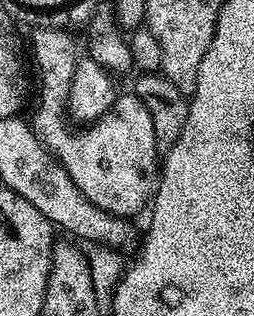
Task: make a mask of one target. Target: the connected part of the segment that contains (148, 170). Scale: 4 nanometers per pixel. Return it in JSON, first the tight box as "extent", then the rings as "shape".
{"extent":[30,28,158,218],"shape":[[[36,28],[32,36],[32,56],[40,67],[40,105],[30,116],[36,137],[63,164],[77,190],[103,212],[132,218],[140,207],[153,199],[158,187],[158,149],[150,110],[135,94],[121,95],[108,113],[95,121],[85,136],[64,132],[66,93],[72,85],[72,70],[77,63],[76,44],[66,32]]]}

